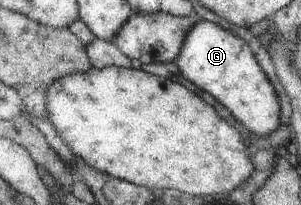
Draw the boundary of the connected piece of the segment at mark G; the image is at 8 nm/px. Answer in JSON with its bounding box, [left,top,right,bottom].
[174,18,280,138]

